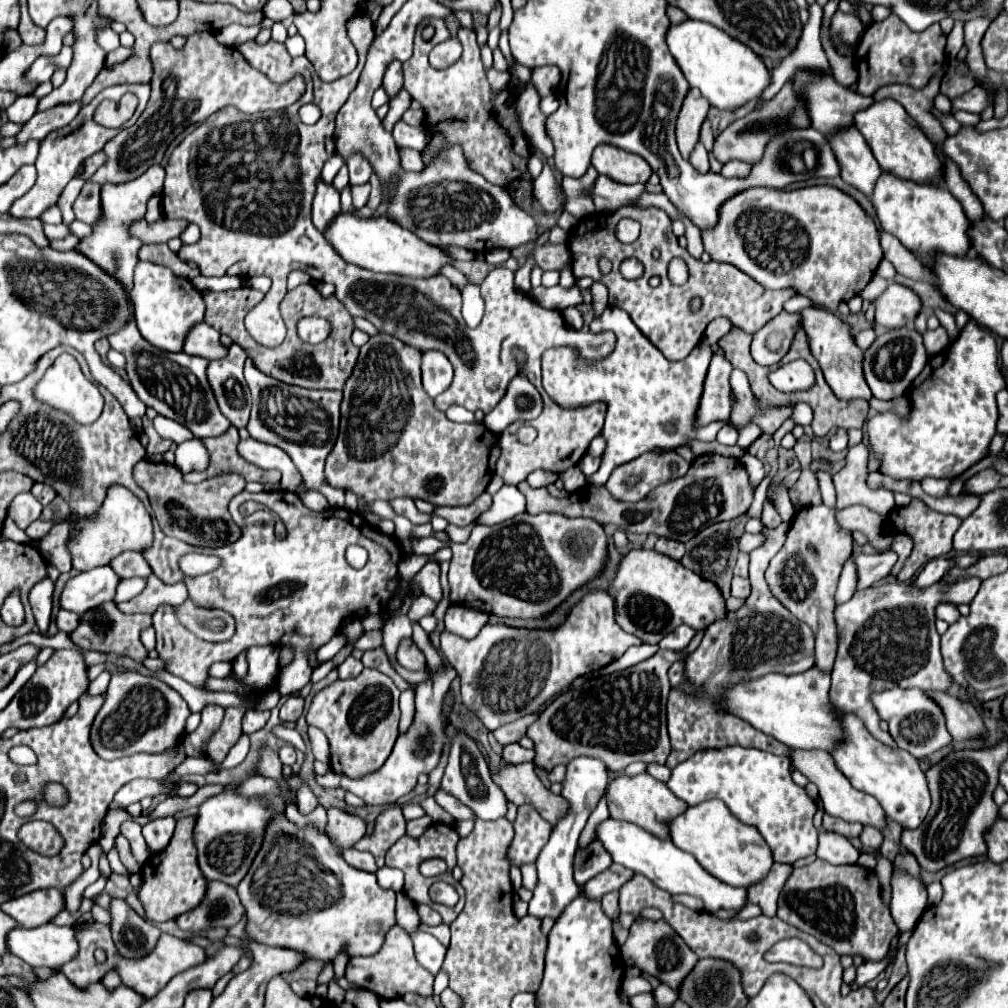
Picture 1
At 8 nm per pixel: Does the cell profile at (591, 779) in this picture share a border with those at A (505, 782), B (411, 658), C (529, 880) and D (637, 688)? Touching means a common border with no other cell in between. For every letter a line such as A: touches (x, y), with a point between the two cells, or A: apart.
A: touches (565, 812)
B: apart
C: touches (536, 876)
D: touches (591, 757)

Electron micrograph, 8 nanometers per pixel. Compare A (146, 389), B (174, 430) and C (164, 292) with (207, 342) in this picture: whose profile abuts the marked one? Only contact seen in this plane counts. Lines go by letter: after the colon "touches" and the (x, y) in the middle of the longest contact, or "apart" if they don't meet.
A: touches (195, 355)
B: apart
C: touches (187, 333)

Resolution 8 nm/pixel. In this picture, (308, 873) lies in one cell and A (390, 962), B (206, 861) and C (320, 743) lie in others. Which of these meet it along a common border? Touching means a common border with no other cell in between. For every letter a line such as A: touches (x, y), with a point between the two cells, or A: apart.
A: touches (376, 951)
B: touches (259, 848)
C: apart

